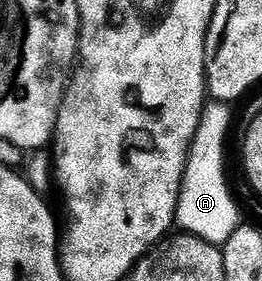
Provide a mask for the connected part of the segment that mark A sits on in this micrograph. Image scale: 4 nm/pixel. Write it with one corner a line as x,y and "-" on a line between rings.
211,103
204,108
195,137
191,140
183,183
179,187
179,202
175,207
175,225
182,232
220,247
241,224
239,209
227,186
227,173
223,170
223,148
227,145
227,132
231,129
231,109
232,106
227,103

